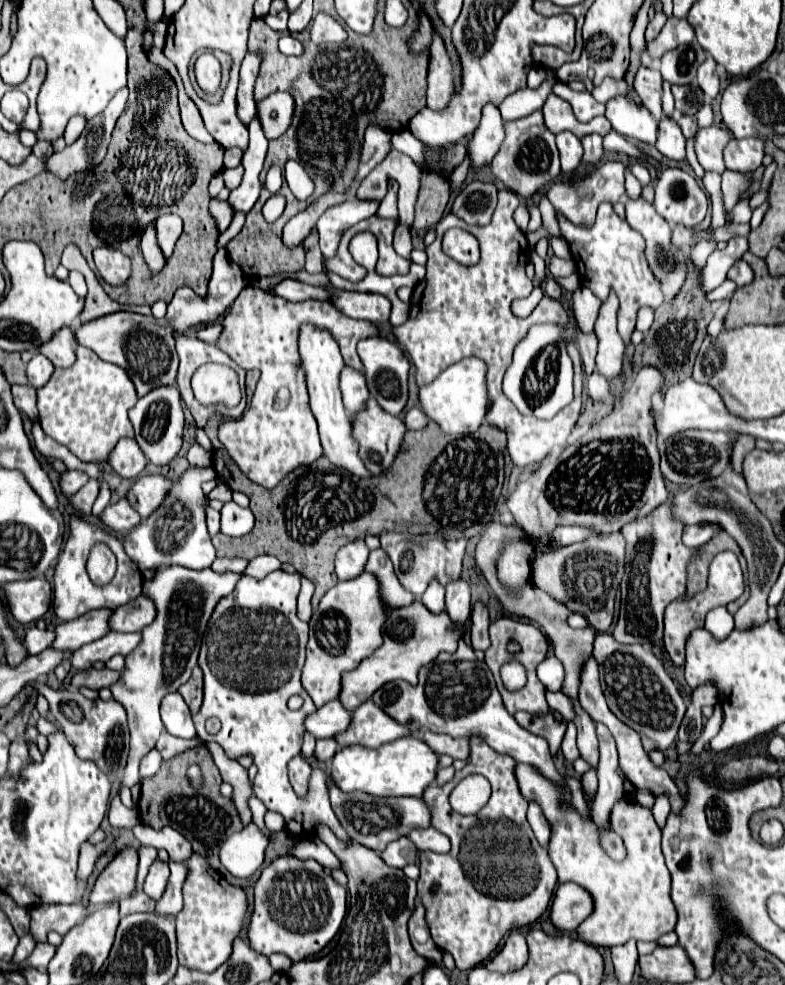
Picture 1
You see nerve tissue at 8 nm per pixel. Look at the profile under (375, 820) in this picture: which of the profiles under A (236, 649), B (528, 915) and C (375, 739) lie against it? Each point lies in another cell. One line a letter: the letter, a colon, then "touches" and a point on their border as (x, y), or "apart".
A: touches (333, 810)
B: touches (430, 809)
C: apart

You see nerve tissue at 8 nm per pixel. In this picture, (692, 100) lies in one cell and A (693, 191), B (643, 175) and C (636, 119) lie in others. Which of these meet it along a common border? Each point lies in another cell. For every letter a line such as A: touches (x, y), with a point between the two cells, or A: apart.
A: apart
B: apart
C: apart

